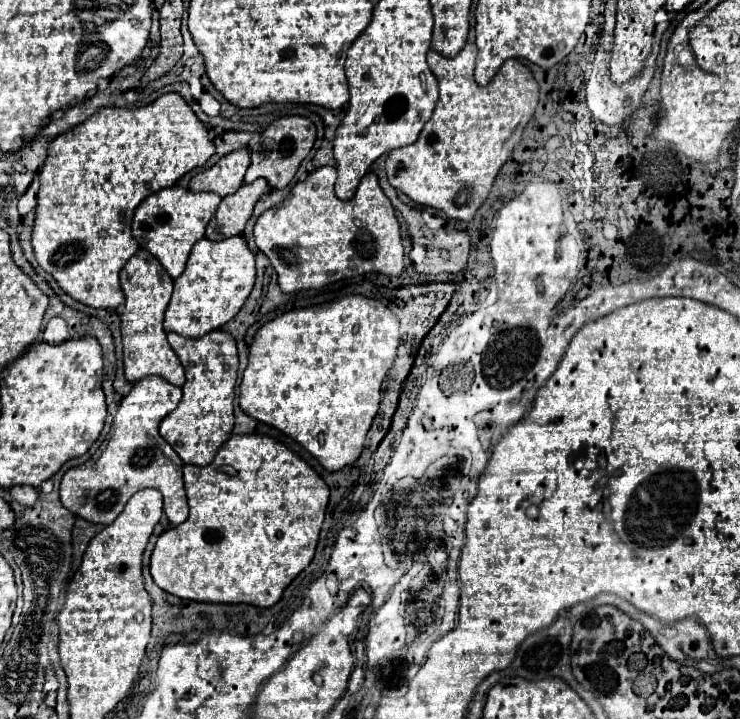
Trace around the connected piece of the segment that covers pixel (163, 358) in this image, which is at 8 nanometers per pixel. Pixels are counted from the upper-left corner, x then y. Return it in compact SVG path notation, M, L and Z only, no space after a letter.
M140 249L122 267L120 283L122 283L122 291L126 295L124 311L120 315L126 379L130 383L134 383L148 375L160 375L168 383L182 387L184 385L184 367L178 359L178 355L172 351L172 347L166 339L166 331L162 329L164 311L166 311L166 307L170 303L170 295L172 295L172 277L164 271L164 267L158 263L158 259L150 251Z

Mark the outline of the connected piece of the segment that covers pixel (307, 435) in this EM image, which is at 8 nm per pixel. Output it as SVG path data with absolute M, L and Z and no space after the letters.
M348 295L348 297L342 297L338 301L332 301L332 303L324 303L320 307L308 307L308 309L294 309L294 311L288 311L268 323L264 323L258 333L254 335L254 341L250 345L250 361L248 361L248 367L244 369L244 375L242 375L242 383L240 383L240 407L246 415L250 415L252 419L256 421L262 421L270 427L276 427L280 429L282 433L286 433L288 437L292 437L294 441L298 441L314 459L320 461L320 465L326 469L326 471L340 471L342 467L346 465L352 465L362 449L364 449L364 437L372 425L372 419L378 411L378 403L380 403L380 385L392 365L392 361L396 359L396 349L398 349L398 343L400 343L400 335L398 335L398 317L386 307L382 305L380 301L376 299L368 299L368 297L362 297L362 295Z

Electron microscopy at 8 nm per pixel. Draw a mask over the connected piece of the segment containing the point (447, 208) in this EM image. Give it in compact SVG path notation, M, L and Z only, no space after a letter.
M466 45L456 57L442 57L436 51L428 51L428 65L434 77L438 79L440 97L430 121L424 125L416 143L394 149L386 159L386 175L394 189L408 195L414 203L442 209L448 217L460 221L472 221L478 207L490 193L490 187L500 171L500 167L510 157L514 145L518 143L518 129L534 115L538 105L538 83L532 77L530 69L524 67L518 59L506 59L498 69L498 75L486 85L480 87L474 83L474 73L478 49L476 45Z

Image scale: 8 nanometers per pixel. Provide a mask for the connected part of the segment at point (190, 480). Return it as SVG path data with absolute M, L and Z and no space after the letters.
M232 435L210 465L184 465L184 483L190 517L158 537L150 561L154 583L180 599L202 603L248 603L256 607L278 603L284 589L314 557L330 497L324 479L272 437Z

